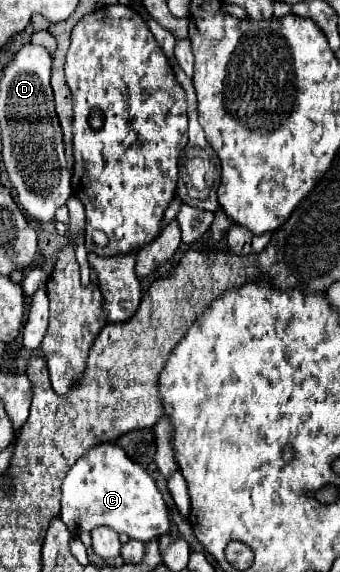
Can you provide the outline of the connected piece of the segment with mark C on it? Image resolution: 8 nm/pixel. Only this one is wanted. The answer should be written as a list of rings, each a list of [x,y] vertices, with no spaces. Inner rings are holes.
[[[101,443],[85,453],[69,469],[61,491],[59,519],[73,535],[107,525],[117,533],[127,533],[131,539],[145,543],[169,531],[167,505],[155,487],[155,481],[141,465],[133,463],[125,451],[113,443]]]

